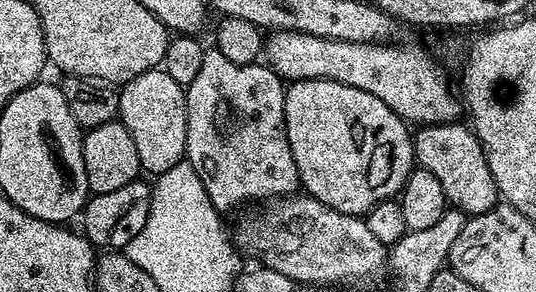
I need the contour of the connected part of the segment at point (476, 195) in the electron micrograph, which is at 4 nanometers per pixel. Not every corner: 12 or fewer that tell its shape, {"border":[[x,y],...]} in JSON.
{"border":[[463,121],[421,126],[415,165],[449,207],[485,214],[500,193]]}

